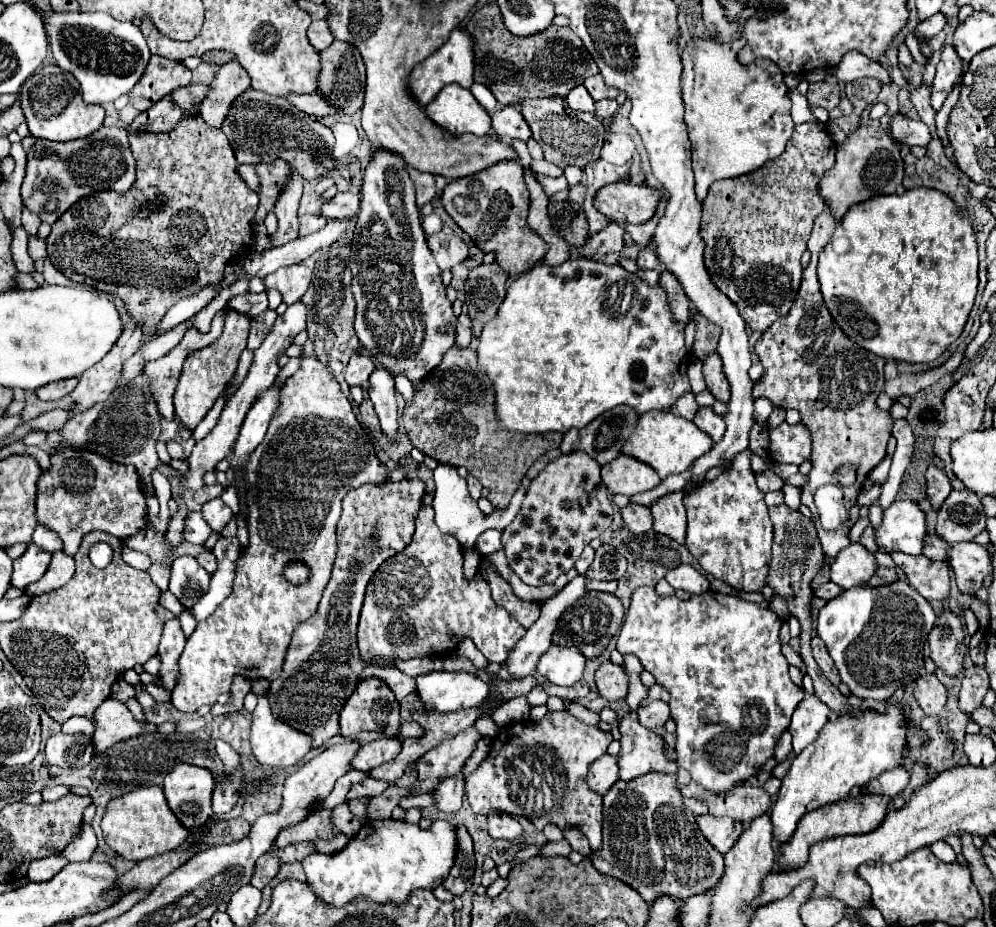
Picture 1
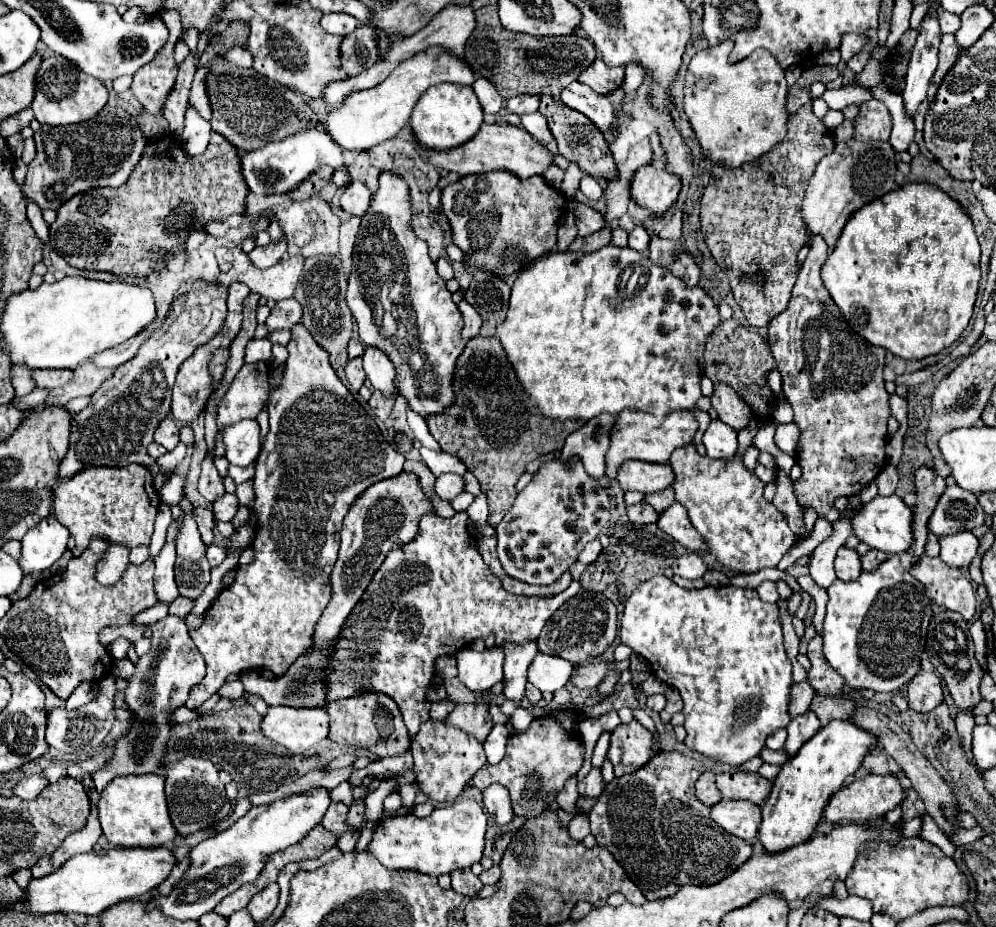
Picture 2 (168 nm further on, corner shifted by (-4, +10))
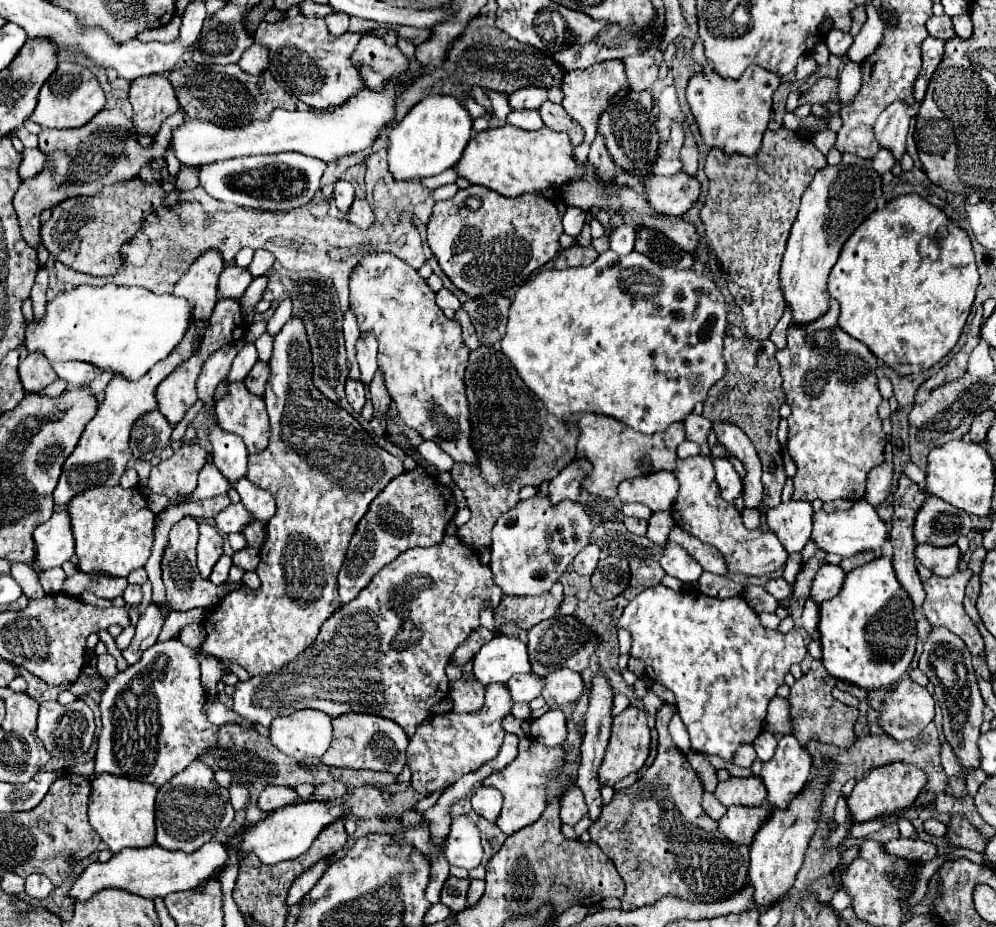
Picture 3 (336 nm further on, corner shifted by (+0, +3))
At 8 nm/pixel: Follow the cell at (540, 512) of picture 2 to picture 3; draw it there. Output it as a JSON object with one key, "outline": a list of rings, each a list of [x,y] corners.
{"outline":[[[536,493],[532,499],[518,501],[518,505],[506,511],[492,529],[492,545],[490,545],[490,569],[494,573],[496,585],[500,585],[506,595],[544,595],[558,581],[558,577],[568,569],[574,557],[590,543],[590,533],[594,529],[594,521],[584,511],[584,505],[578,501],[562,501],[560,505],[552,505],[550,495]]]}

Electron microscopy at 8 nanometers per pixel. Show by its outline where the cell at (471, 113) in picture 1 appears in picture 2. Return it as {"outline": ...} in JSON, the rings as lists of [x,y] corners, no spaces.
{"outline":[[[436,84],[432,88],[428,88],[420,100],[416,102],[412,116],[410,116],[410,130],[412,136],[416,138],[416,142],[422,148],[428,150],[452,150],[456,146],[462,146],[464,142],[468,142],[482,126],[482,106],[472,90],[472,86],[460,86],[460,84]]]}

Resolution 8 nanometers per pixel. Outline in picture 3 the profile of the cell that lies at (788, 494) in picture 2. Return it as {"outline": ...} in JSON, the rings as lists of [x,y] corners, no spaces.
{"outline":[[[724,337],[726,375],[710,387],[708,397],[704,401],[704,413],[702,413],[710,421],[728,419],[740,425],[744,433],[748,433],[762,461],[764,503],[770,507],[778,507],[778,503],[782,501],[780,495],[786,481],[786,473],[782,467],[782,449],[776,439],[776,429],[780,421],[778,409],[784,403],[784,391],[782,391],[782,379],[778,373],[778,361],[774,359],[774,353],[776,353],[776,347],[770,339],[756,341],[756,339]]]}

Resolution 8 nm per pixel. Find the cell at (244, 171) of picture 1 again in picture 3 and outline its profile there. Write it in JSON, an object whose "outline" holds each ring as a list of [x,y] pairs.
{"outline":[[[260,275],[260,277],[256,277],[256,279],[250,283],[250,287],[246,289],[246,293],[240,297],[242,315],[244,315],[244,319],[246,319],[248,323],[252,323],[252,319],[254,319],[254,307],[256,307],[256,303],[262,299],[262,291],[266,289],[266,285],[268,285],[268,277],[266,277],[266,275]]]}

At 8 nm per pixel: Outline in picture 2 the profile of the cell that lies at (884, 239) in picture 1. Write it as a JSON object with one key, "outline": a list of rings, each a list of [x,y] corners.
{"outline":[[[912,182],[870,202],[848,220],[822,268],[822,282],[862,338],[904,360],[920,360],[948,348],[966,330],[980,282],[980,244],[972,220],[956,200],[936,186]]]}

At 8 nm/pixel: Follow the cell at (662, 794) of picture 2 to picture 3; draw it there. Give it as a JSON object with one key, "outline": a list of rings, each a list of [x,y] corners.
{"outline":[[[665,703],[656,714],[655,727],[656,731],[658,731],[658,755],[656,755],[656,761],[642,773],[642,777],[640,777],[634,785],[630,785],[630,787],[626,787],[626,789],[622,789],[622,791],[616,791],[612,803],[604,805],[600,817],[590,825],[590,831],[588,831],[590,837],[592,837],[592,841],[612,859],[612,863],[616,865],[620,877],[622,877],[624,883],[626,883],[626,897],[622,897],[622,909],[626,909],[626,911],[632,911],[632,909],[638,909],[638,907],[644,907],[644,905],[652,905],[652,903],[656,903],[656,901],[658,901],[660,897],[664,897],[664,895],[678,895],[678,897],[684,897],[684,899],[688,899],[688,901],[704,901],[704,903],[708,903],[708,901],[718,901],[718,899],[724,899],[724,897],[732,895],[734,891],[738,891],[738,889],[748,881],[748,865],[750,865],[748,847],[746,847],[746,845],[738,845],[738,843],[734,843],[734,841],[730,841],[730,839],[726,839],[726,837],[720,837],[718,827],[716,827],[716,821],[712,821],[712,819],[702,811],[702,805],[700,805],[702,793],[704,793],[702,783],[700,783],[698,775],[694,773],[694,769],[688,765],[688,761],[686,761],[686,757],[682,755],[682,751],[680,751],[680,749],[672,743],[672,739],[670,739],[668,724],[670,719],[672,719],[672,715],[674,715],[674,705],[667,703]]]}

